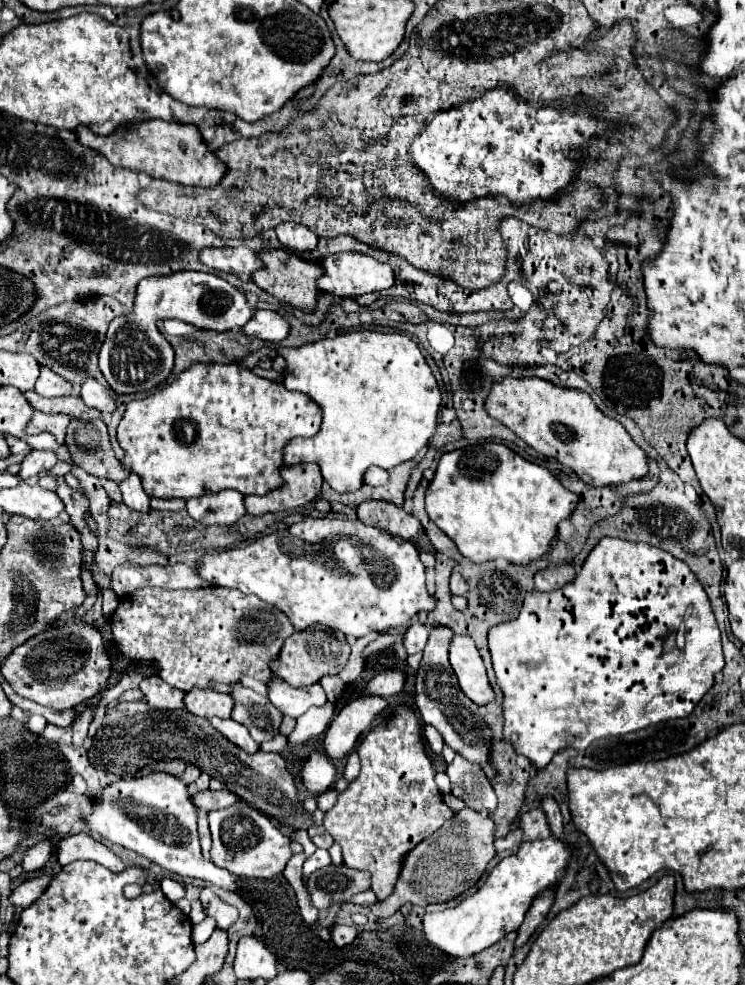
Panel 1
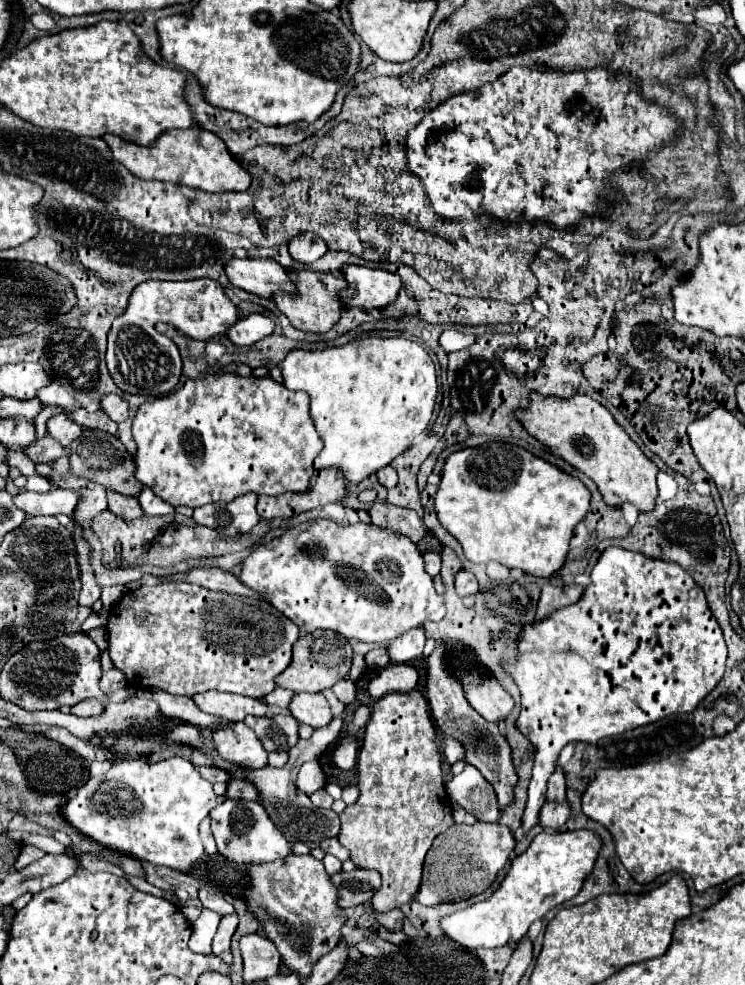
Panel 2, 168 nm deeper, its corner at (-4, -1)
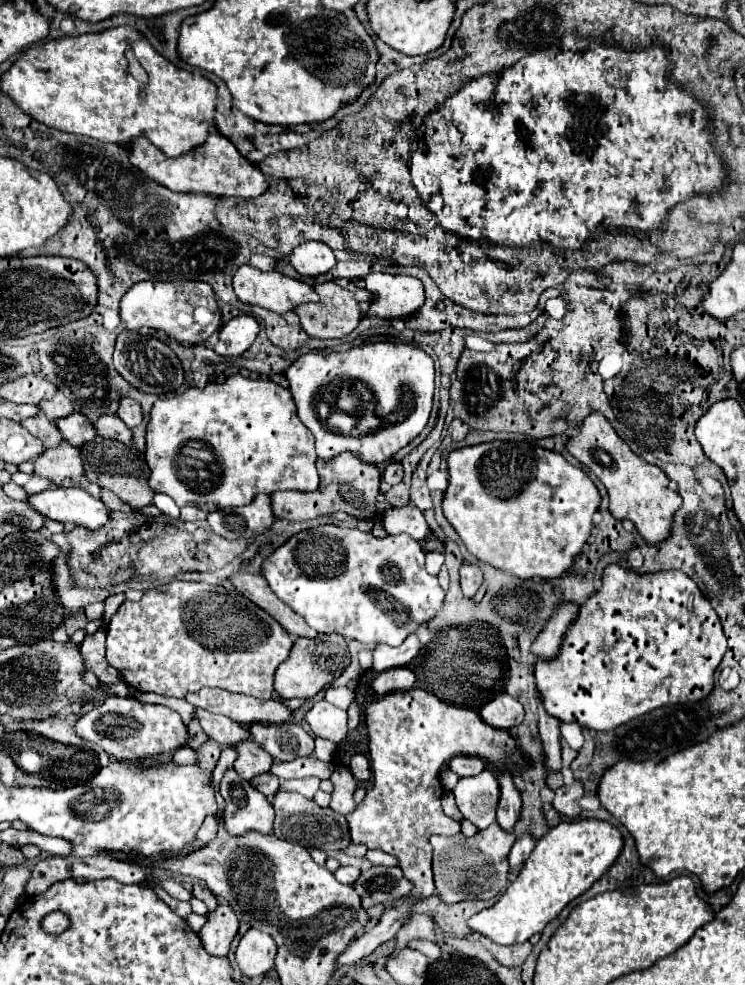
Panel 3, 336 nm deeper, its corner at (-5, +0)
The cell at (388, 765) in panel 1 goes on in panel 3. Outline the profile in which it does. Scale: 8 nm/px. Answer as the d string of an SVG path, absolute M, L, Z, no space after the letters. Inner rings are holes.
M424 689L396 691L396 693L388 693L388 695L384 695L384 697L376 699L376 701L372 701L372 703L368 705L368 709L366 709L366 727L368 727L368 739L370 739L370 743L368 743L370 751L368 751L368 755L370 755L370 765L372 765L372 787L366 789L364 801L358 803L358 807L356 807L352 813L346 815L346 821L348 821L348 827L350 827L350 839L352 839L352 843L364 843L368 849L380 849L380 851L384 851L384 853L394 855L394 857L398 859L398 867L404 871L404 877L414 885L414 889L410 891L410 897L416 895L420 901L424 901L426 897L430 897L430 895L434 893L434 881L432 881L432 845L430 845L428 839L430 839L432 835L456 835L456 833L460 831L460 823L454 821L454 819L450 819L450 817L442 811L442 805L440 805L440 799L442 799L444 789L442 789L442 785L440 785L438 775L440 775L442 765L444 765L446 761L450 761L452 757L456 757L456 755L480 755L484 761L488 761L488 765L490 765L492 769L498 769L498 767L506 767L506 769L508 769L510 763L516 763L516 765L522 763L522 761L520 761L518 743L516 743L506 731L494 729L494 727L486 725L486 723L480 719L478 713L474 713L474 711L470 711L470 709L452 707L452 705L448 705L448 703L444 703L444 701L440 701L440 699L436 699L436 695L430 695L430 693L424 691Z

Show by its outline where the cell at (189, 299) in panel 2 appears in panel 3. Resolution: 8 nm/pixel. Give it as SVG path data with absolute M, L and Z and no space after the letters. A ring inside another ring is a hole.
M140 281L122 297L120 319L124 329L164 329L178 343L202 343L222 325L212 285L202 281Z

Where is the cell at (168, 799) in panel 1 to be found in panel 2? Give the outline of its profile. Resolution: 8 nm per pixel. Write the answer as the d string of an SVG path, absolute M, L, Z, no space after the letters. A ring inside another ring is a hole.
M149 756L139 758L123 758L117 760L109 772L101 776L89 778L79 790L75 798L69 798L59 814L69 826L73 826L85 838L127 854L135 856L137 860L145 860L159 866L169 866L179 872L189 872L193 864L205 854L203 844L199 840L199 824L205 816L209 816L211 808L217 806L217 796L211 788L211 782L205 780L197 766L189 760L173 756L161 762L149 762Z

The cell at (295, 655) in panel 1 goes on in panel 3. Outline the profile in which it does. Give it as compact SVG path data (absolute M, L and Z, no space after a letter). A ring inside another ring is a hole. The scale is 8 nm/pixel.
M318 635L314 639L300 637L294 641L290 659L286 659L274 675L274 689L282 699L302 697L312 699L318 691L322 691L330 681L342 675L342 671L348 667L350 655L348 645L342 635Z

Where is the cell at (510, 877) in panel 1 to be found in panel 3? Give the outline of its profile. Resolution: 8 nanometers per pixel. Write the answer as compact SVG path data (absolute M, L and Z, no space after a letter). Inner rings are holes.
M562 821L538 839L538 845L520 867L516 879L508 885L506 893L492 907L472 915L468 927L498 945L528 941L534 933L542 933L546 923L556 919L572 899L588 891L616 861L620 849L622 835L608 821Z

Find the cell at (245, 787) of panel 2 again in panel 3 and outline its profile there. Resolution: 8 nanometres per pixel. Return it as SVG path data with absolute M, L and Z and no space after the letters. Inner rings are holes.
M262 773L262 775L256 775L252 781L250 781L252 787L256 787L260 793L264 793L266 797L272 797L276 791L278 791L278 777L272 775L272 773Z

